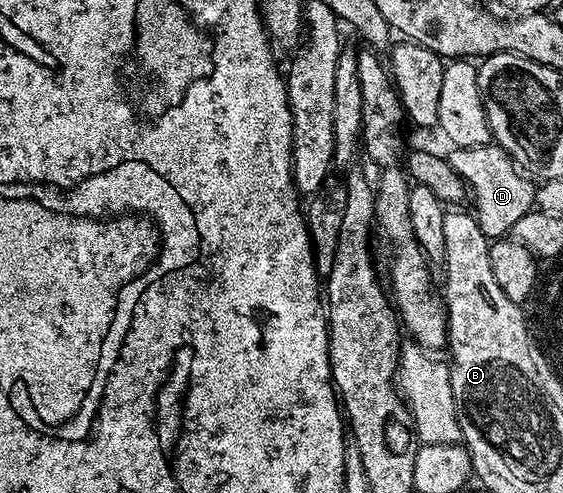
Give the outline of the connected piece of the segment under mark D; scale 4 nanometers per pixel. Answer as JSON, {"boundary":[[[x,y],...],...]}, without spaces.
{"boundary":[[[496,142],[480,144],[474,148],[454,147],[452,151],[453,153],[448,153],[448,162],[465,177],[471,189],[471,211],[479,222],[479,230],[483,230],[483,234],[490,238],[508,237],[515,222],[519,222],[523,214],[534,211],[537,198],[534,181],[528,175],[525,177],[523,173],[517,172],[521,170],[513,157],[503,151]]]}

